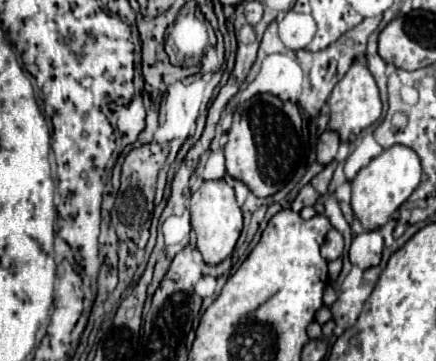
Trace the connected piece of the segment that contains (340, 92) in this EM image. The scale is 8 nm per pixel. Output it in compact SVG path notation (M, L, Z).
M359 63L351 65L347 75L335 85L327 103L331 109L329 129L337 131L341 135L341 141L351 139L351 135L359 135L365 127L369 127L371 123L375 123L381 117L381 99L379 99L377 83L375 83L371 71Z

